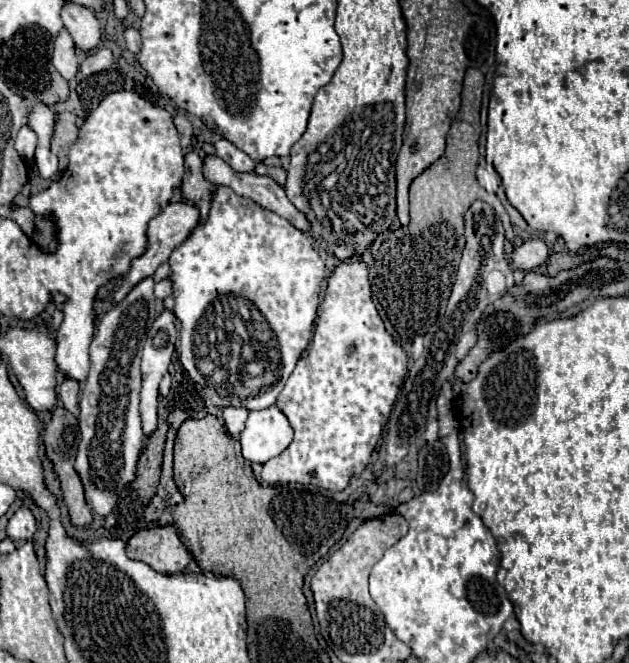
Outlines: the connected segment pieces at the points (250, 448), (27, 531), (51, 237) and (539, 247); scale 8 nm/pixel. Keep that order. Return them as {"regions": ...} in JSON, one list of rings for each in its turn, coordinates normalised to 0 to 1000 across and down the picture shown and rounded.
{"regions":[[[[434,611],[415,620],[399,620],[383,653],[383,677],[393,695],[424,698],[450,683],[466,662],[466,647],[456,629]]],[[[37,762],[14,780],[11,810],[21,816],[30,816],[30,813],[46,816],[46,813],[52,813],[52,804],[56,804],[56,780],[46,771],[46,765]]],[[[59,327],[56,351],[52,351],[52,367],[62,370],[62,373],[75,373],[81,382],[84,382],[87,373],[91,373],[91,363],[87,363],[87,342],[84,342],[84,336],[75,333],[72,327]]],[[[838,360],[831,370],[819,373],[809,388],[809,403],[825,406],[831,412],[854,409],[866,400],[873,388],[873,376],[863,360]]]]}

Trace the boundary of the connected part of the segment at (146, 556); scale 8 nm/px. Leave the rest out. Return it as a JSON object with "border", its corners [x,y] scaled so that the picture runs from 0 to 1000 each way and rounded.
{"border":[[[275,792],[240,795],[218,801],[218,819],[211,831],[211,810],[202,819],[202,837],[208,843],[231,846],[253,864],[288,864],[304,846],[304,834],[288,819]]]}

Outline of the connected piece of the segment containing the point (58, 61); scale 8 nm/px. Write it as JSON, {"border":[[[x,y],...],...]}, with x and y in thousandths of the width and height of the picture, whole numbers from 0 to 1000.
{"border":[[[97,44],[94,53],[87,56],[87,77],[81,86],[87,104],[110,122],[116,119],[116,113],[122,110],[126,92],[122,92],[122,80],[119,80],[119,65],[113,59],[113,53],[107,50],[107,44]]]}

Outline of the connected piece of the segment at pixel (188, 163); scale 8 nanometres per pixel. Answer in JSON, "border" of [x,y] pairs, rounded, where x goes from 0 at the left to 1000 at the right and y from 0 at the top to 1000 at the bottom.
{"border":[[[297,231],[294,234],[294,267],[288,276],[291,300],[313,309],[320,315],[320,333],[329,330],[332,324],[332,306],[339,300],[339,288],[345,279],[329,273],[323,267],[323,243],[316,240],[313,231]]]}

